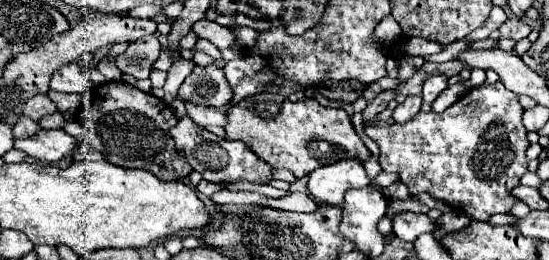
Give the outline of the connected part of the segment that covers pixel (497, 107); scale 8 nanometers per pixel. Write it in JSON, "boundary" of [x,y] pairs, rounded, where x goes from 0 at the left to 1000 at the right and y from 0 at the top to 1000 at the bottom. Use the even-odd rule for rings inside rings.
{"boundary":[[[905,315],[902,331],[880,323],[862,338],[840,385],[832,385],[832,400],[803,438],[763,431],[738,477],[665,485],[665,515],[690,554],[690,631],[698,662],[723,669],[752,754],[778,738],[781,754],[811,769],[818,792],[847,815],[862,846],[883,854],[894,823],[920,823],[923,808],[931,808],[942,769],[934,769],[927,738],[945,715],[945,685],[960,662],[956,577],[964,546],[960,500],[949,477],[949,431],[953,415],[945,400],[945,369]]]}

